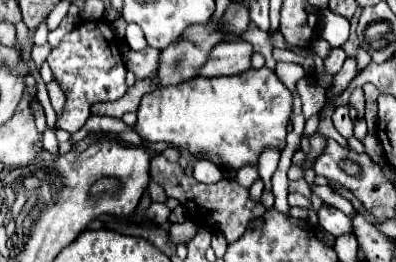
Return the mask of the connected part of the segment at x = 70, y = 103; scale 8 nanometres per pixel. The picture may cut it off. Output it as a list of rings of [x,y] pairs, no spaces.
[[[107,19],[79,21],[77,29],[67,33],[51,51],[47,63],[53,71],[53,79],[65,93],[65,105],[61,117],[57,119],[57,129],[63,129],[67,133],[75,133],[85,125],[91,113],[91,105],[101,101],[115,101],[127,91],[127,71],[123,65],[123,55],[115,45],[113,29]]]

